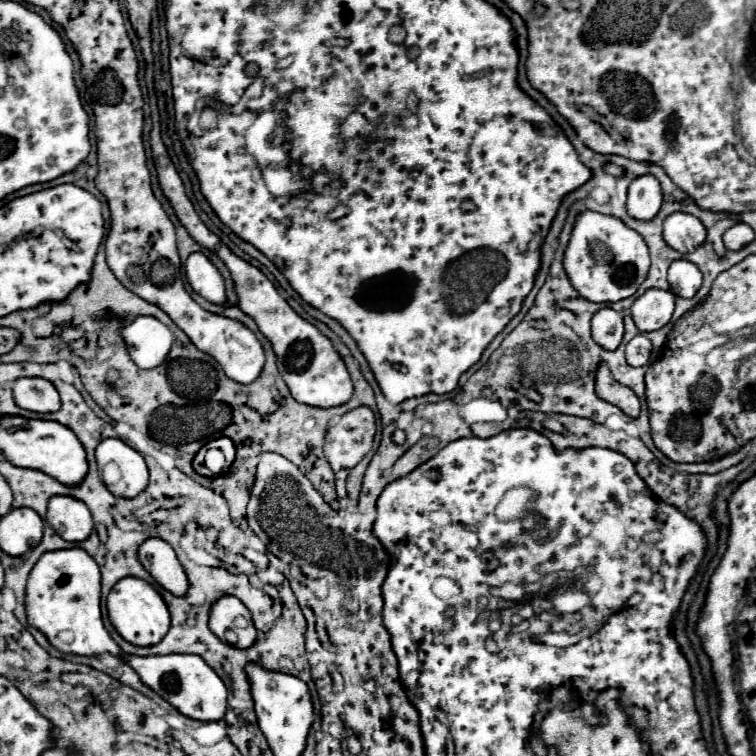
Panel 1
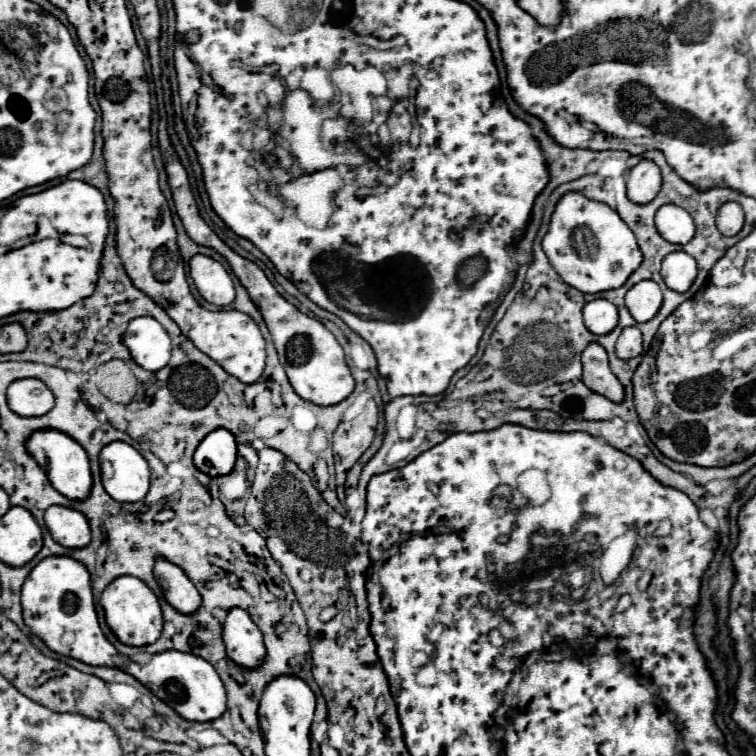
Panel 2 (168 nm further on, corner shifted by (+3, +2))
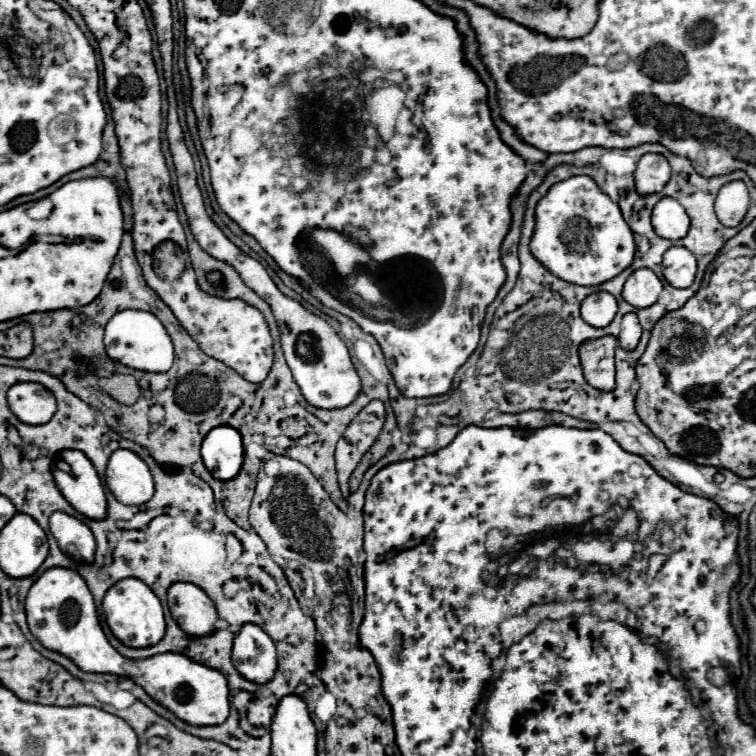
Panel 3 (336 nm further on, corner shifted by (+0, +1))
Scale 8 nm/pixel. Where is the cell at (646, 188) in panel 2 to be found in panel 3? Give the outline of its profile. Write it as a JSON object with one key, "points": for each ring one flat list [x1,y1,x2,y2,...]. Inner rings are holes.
{"points":[[646,153,634,171,638,195,660,193,670,179,670,165,662,155]]}

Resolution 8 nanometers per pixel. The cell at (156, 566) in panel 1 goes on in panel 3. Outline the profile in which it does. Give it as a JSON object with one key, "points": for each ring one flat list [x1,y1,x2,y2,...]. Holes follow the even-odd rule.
{"points":[[176,581,168,587,168,607,176,623,192,637,210,635,218,613,210,597,194,583]]}

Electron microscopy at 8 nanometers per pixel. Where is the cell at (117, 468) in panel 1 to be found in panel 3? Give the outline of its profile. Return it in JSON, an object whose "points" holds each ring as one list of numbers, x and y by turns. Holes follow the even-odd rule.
{"points":[[116,449,106,469,106,485,124,505,144,505,154,495,148,465,130,449]]}

